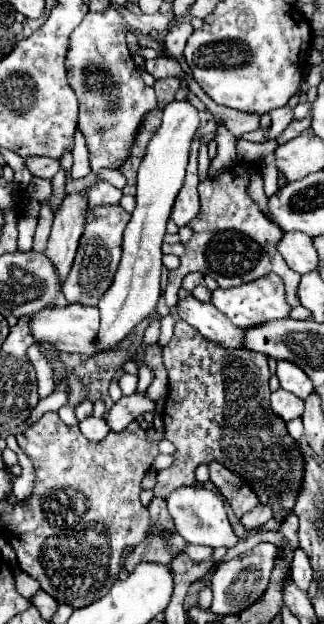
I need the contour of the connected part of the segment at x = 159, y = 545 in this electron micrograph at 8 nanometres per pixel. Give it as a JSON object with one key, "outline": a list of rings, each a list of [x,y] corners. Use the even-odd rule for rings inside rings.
{"outline":[[[154,498],[148,506],[148,512],[152,516],[152,528],[148,538],[126,556],[124,568],[128,572],[132,572],[138,562],[170,564],[172,558],[186,548],[184,538],[176,532],[172,516],[166,510],[164,498]]]}

